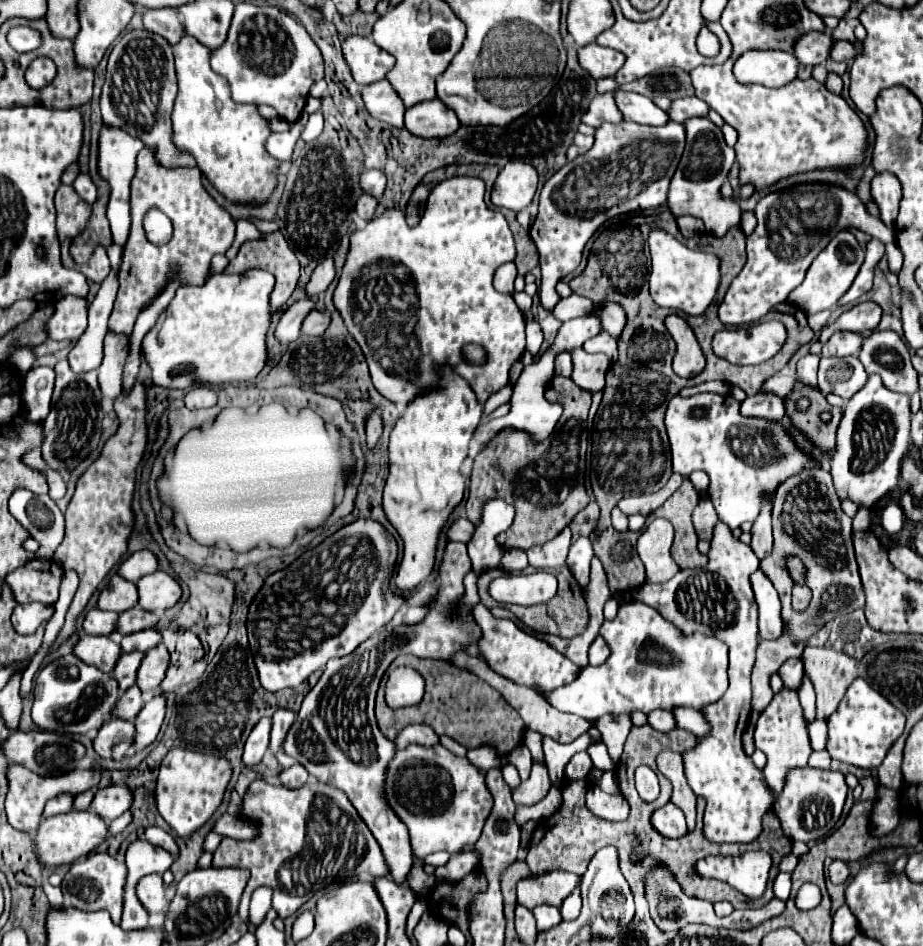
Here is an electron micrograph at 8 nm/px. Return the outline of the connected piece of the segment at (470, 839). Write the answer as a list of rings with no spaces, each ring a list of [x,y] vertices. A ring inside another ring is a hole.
[[[411,745],[411,749],[397,751],[387,771],[387,799],[409,827],[411,847],[417,857],[435,851],[459,853],[463,845],[473,845],[493,807],[483,773],[473,769],[467,757],[455,757],[441,745],[435,745],[435,749]]]

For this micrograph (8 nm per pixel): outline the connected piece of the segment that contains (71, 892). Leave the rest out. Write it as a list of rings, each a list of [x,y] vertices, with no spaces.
[[[93,853],[83,861],[77,861],[71,865],[67,875],[63,877],[63,897],[67,907],[85,909],[85,911],[99,911],[105,909],[111,913],[111,919],[115,923],[121,921],[123,911],[123,885],[125,885],[127,869],[125,863],[115,861],[107,853]]]

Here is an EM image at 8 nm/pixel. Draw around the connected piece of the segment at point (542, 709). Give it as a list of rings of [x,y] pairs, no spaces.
[[[461,653],[459,657],[453,659],[453,663],[455,663],[457,667],[461,667],[461,669],[467,669],[467,671],[475,673],[475,675],[481,677],[483,681],[487,681],[493,689],[497,689],[497,691],[505,697],[505,701],[507,701],[509,705],[513,705],[513,709],[515,709],[515,711],[521,715],[521,719],[525,721],[525,727],[531,729],[531,731],[539,731],[541,735],[547,735],[547,737],[551,737],[551,739],[555,739],[555,741],[559,741],[559,743],[571,743],[571,741],[575,741],[579,735],[583,735],[583,733],[591,727],[591,723],[585,721],[583,717],[575,717],[575,715],[569,715],[569,713],[561,713],[561,711],[557,711],[555,707],[551,707],[547,701],[543,701],[543,697],[539,697],[539,695],[533,693],[531,689],[521,687],[521,685],[515,685],[513,681],[495,675],[495,673],[491,671],[491,667],[489,667],[483,659],[475,659],[475,657],[469,657],[467,653]]]

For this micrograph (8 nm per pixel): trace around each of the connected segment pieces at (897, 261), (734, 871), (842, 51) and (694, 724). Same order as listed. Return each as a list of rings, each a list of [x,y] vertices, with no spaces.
[[[897,241],[885,243],[885,247],[887,247],[887,257],[889,257],[889,269],[893,273],[899,273],[903,265],[903,255],[901,255],[901,249],[897,247]]]
[[[745,851],[741,855],[709,855],[693,865],[693,873],[705,879],[719,879],[741,891],[751,899],[765,893],[771,869],[771,855],[767,851]]]
[[[835,41],[835,49],[831,51],[831,57],[835,61],[851,61],[861,53],[861,47],[849,41]]]
[[[677,709],[673,715],[677,719],[679,729],[687,729],[693,735],[699,735],[699,737],[703,737],[709,731],[709,723],[705,721],[705,717],[699,711],[693,711],[693,709]]]

